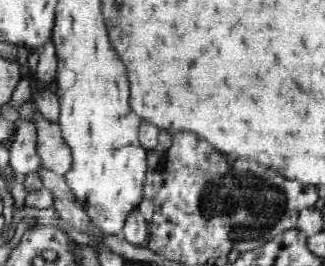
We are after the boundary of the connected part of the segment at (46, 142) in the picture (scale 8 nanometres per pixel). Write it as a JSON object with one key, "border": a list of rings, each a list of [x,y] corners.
{"border":[[[32,99],[24,100],[17,107],[17,119],[20,122],[30,121],[34,124],[36,134],[36,153],[42,165],[52,169],[58,174],[66,173],[69,168],[68,146],[61,136],[61,127],[56,122],[51,122],[40,113]]]}

